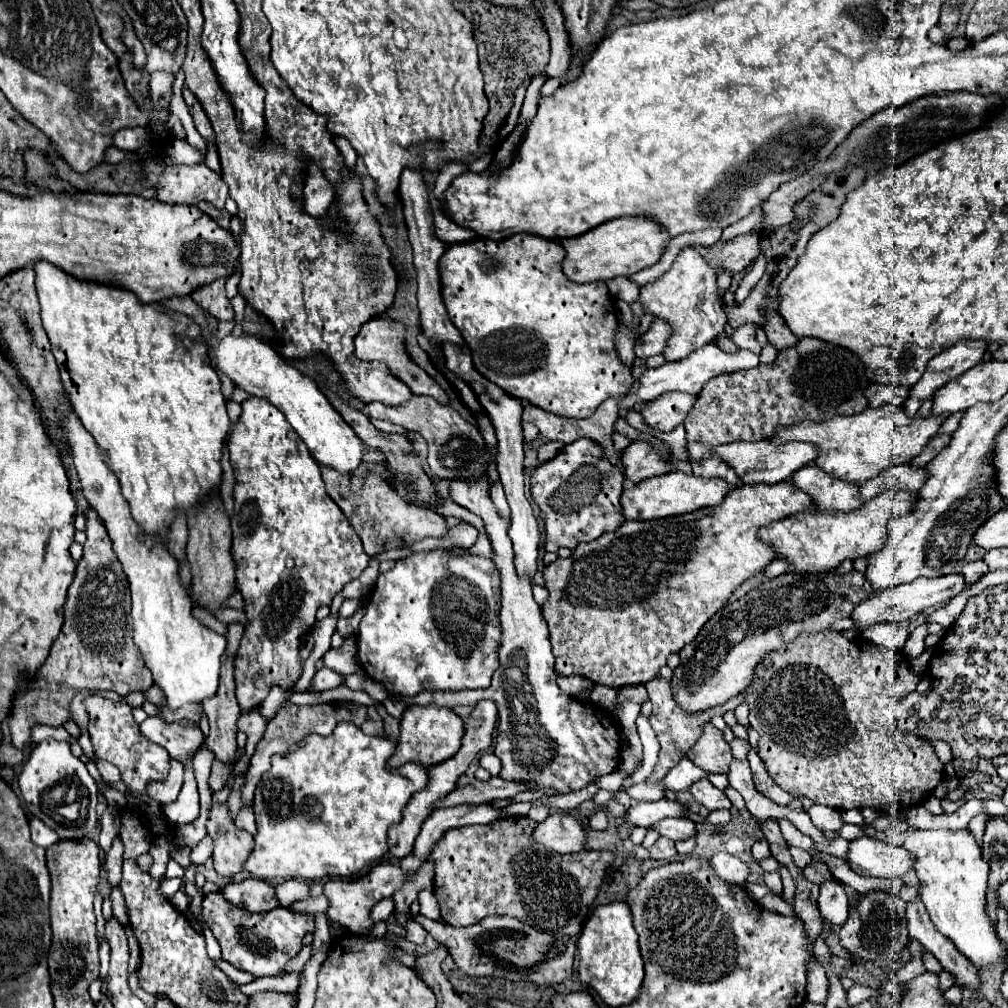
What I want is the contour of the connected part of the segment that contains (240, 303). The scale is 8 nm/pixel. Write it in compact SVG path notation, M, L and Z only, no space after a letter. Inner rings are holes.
M237 294L234 298L231 299L231 304L236 320L236 326L234 326L234 334L240 334L242 332L242 321L244 320L244 310L246 306L246 301L242 298L240 294Z

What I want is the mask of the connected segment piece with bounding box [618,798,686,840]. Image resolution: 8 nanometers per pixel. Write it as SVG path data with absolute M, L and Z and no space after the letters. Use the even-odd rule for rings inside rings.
M662 798L658 802L640 802L640 804L634 804L626 816L626 822L618 826L618 836L620 840L626 840L630 838L632 834L632 828L650 828L652 824L660 822L662 818L668 818L668 816L684 816L684 806L676 800L668 800L668 798Z

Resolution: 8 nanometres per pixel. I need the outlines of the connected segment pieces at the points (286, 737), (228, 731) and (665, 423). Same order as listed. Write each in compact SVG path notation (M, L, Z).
M292 702L284 704L278 714L268 722L268 728L262 736L262 740L258 742L256 746L256 752L252 756L252 762L250 762L250 768L246 772L246 780L244 784L240 786L240 794L242 794L242 806L252 806L254 802L254 790L256 790L256 784L260 782L262 774L266 770L270 770L270 756L272 754L282 754L286 752L290 746L294 746L296 742L300 742L304 736L308 736L310 732L316 732L320 736L328 736L336 724L338 724L338 718L336 718L336 706L332 710L332 704L320 704L320 706L296 706Z
M230 624L228 626L228 634L226 634L226 640L228 640L228 648L222 656L222 670L220 670L220 688L216 692L214 698L208 698L204 700L204 710L208 714L208 720L210 720L210 734L206 738L206 748L214 754L214 758L226 766L232 766L234 764L234 758L236 758L236 720L240 716L240 706L238 706L238 700L236 700L236 682L234 682L234 658L236 658L236 652L238 652L238 646L240 646L240 640L242 640L242 634L244 634L244 626L242 624Z
M666 392L658 400L648 402L648 406L642 410L642 416L644 416L646 424L650 424L652 428L670 432L678 424L684 422L684 418L688 416L694 402L696 402L694 394Z

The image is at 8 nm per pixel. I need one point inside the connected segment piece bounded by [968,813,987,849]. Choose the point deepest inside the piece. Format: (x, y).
(977, 825)

